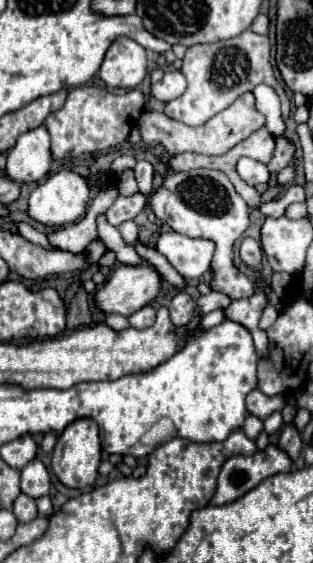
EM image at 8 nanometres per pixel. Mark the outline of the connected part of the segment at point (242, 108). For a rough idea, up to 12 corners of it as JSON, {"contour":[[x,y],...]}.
{"contour":[[253,93],[191,127],[161,111],[137,121],[169,155],[223,155],[265,125]]}

